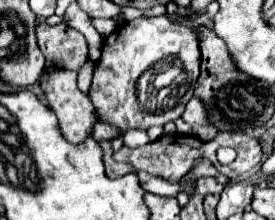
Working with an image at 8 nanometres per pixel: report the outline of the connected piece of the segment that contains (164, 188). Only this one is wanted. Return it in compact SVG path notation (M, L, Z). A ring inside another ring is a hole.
M136 172L138 178L140 178L140 184L146 192L152 192L152 194L162 194L162 196L176 196L180 190L184 190L186 194L190 194L190 184L184 184L184 186L178 186L178 184L170 184L168 180L164 178L158 178L158 176L152 176L148 172Z

